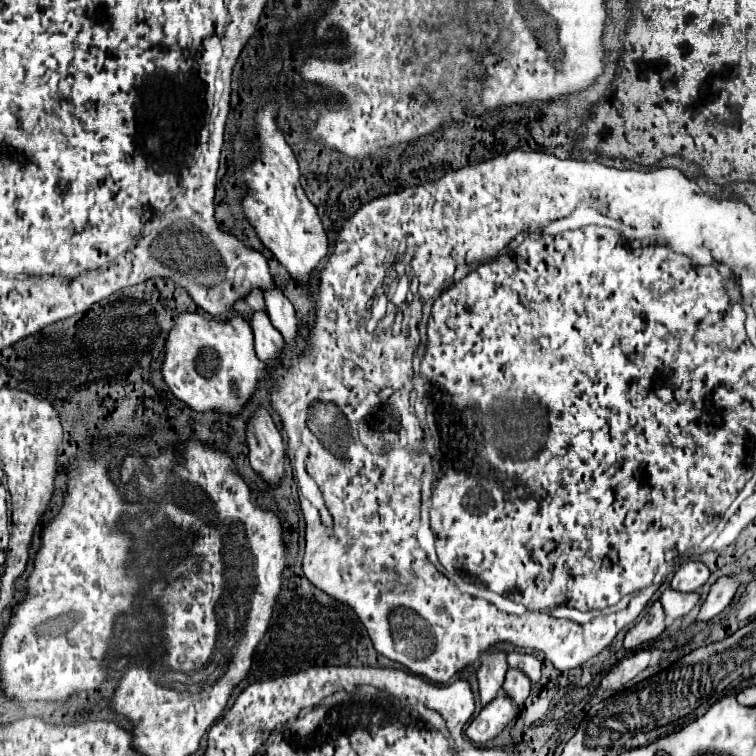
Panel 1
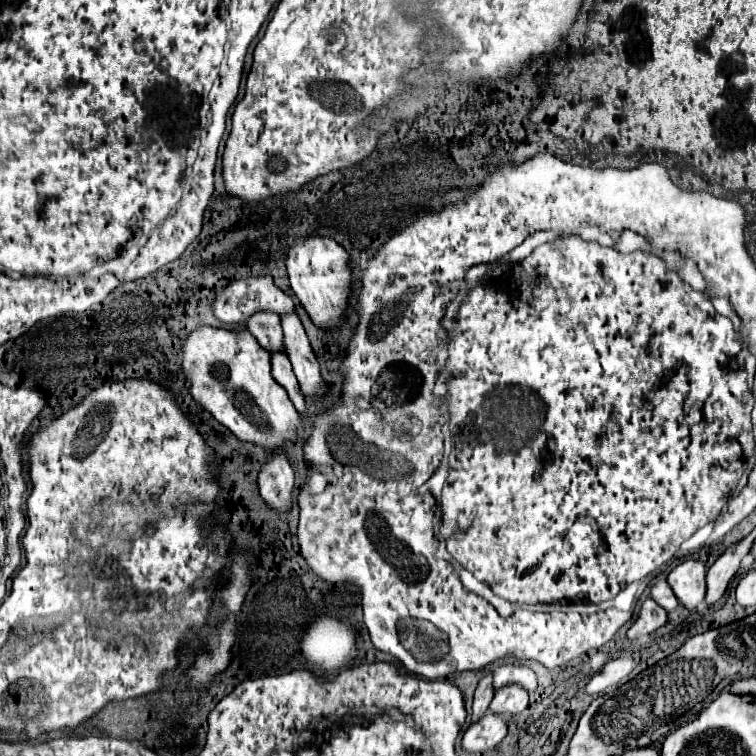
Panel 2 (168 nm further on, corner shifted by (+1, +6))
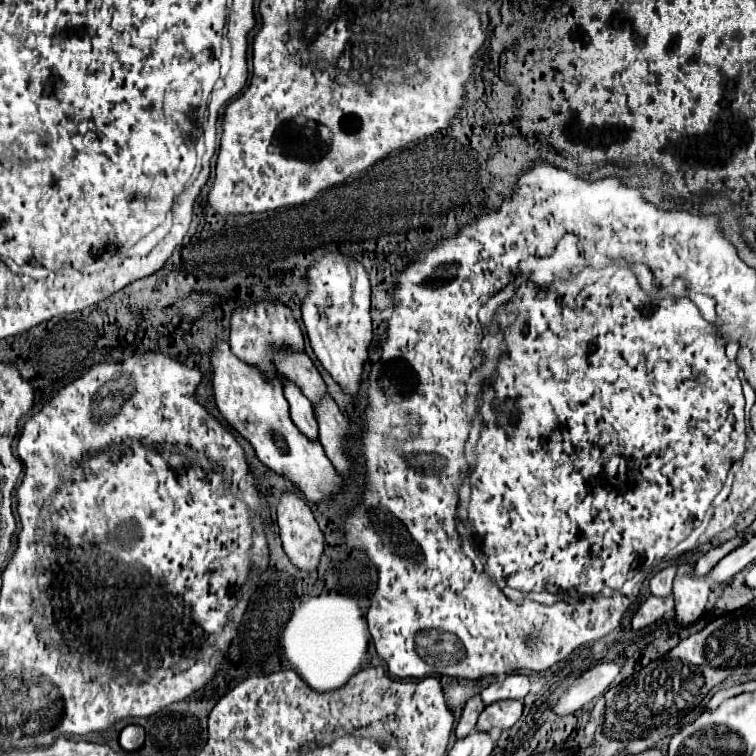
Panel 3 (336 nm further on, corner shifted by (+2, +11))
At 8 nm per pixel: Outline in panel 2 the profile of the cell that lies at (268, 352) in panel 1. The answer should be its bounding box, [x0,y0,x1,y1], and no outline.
[271,352,307,416]

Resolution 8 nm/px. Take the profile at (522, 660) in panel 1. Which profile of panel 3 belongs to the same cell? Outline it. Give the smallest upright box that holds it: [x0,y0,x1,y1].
[480,673,530,705]

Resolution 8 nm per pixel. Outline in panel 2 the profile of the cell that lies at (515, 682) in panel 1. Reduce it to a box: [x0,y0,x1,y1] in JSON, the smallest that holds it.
[489,686,527,716]

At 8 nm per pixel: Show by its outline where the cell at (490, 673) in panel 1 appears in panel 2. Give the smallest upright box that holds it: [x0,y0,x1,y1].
[471,674,493,722]

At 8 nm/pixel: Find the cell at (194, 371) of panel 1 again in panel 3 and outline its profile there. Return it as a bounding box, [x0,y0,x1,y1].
[208,341,342,503]

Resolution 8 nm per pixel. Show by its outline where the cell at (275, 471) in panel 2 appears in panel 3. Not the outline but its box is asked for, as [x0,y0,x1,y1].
[276,491,324,571]

